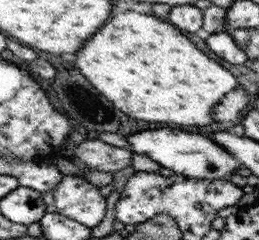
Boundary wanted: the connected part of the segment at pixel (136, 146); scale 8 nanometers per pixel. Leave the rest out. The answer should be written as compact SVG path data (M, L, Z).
M149 129L149 131L141 131L124 138L129 143L132 153L145 155L161 168L194 180L227 180L235 174L235 169L241 167L234 157L205 135L173 131L173 129Z

